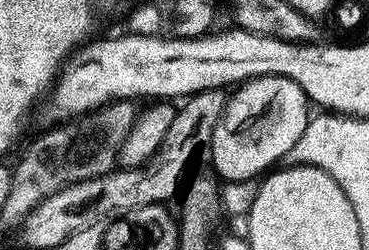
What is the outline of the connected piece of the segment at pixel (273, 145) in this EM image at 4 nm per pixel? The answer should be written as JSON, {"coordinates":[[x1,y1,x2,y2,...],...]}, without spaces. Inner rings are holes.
{"coordinates":[[262,76,242,84,234,93,236,93,234,97,232,95,229,97,226,113,218,123,218,129,214,131,212,153,214,152,215,170,213,171,226,182,257,181,265,177,275,166,281,165,286,155,304,136,312,119,312,111,310,112,312,103,301,86,288,77]]}

